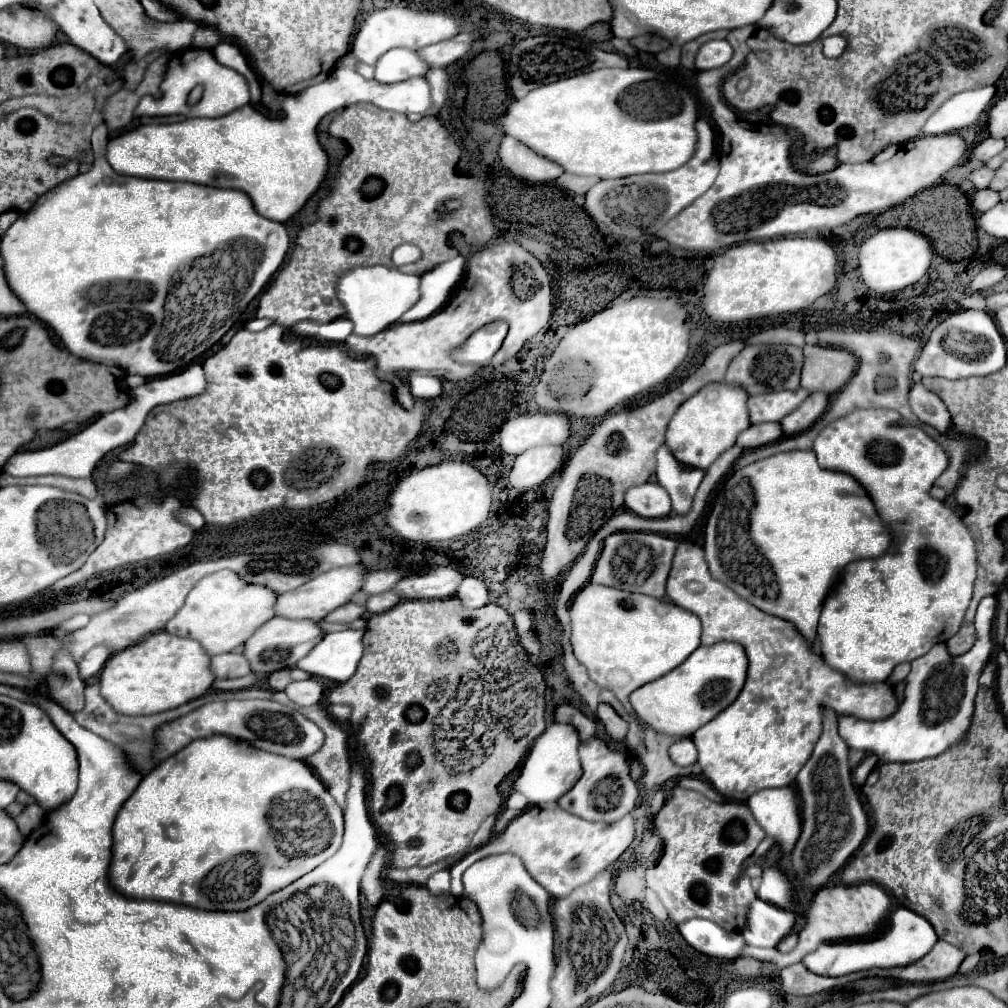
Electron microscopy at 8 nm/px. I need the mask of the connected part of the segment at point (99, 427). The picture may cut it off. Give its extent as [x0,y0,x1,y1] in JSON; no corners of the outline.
[4,364,206,478]

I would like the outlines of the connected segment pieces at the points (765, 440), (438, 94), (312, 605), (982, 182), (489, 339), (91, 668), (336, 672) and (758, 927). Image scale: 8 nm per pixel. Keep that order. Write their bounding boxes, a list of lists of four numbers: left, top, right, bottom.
[[736,422,782,450],[426,72,450,108],[274,564,368,620],[970,166,994,188],[450,322,506,366],[78,646,110,680],[296,630,362,682],[744,899,796,948]]

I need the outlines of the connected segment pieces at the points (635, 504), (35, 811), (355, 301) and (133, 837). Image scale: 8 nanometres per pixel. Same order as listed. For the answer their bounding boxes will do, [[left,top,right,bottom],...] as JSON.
[[626,482,671,518],[14,804,44,836],[338,266,420,336],[108,736,342,912]]

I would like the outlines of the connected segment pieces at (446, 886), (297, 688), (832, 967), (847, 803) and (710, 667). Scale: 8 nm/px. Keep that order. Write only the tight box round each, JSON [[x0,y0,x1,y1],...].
[[426,870,450,896],[284,680,322,706],[802,906,938,976],[792,710,868,888],[630,642,748,736]]

